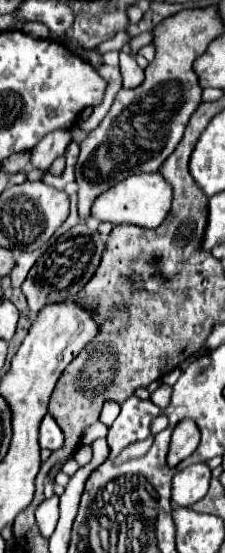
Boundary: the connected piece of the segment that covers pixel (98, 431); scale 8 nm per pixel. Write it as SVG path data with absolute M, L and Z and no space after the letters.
M93 423L93 425L89 425L87 427L87 431L83 433L83 437L81 437L81 443L83 445L91 445L95 439L99 439L99 437L107 437L107 427L103 425L103 423Z

